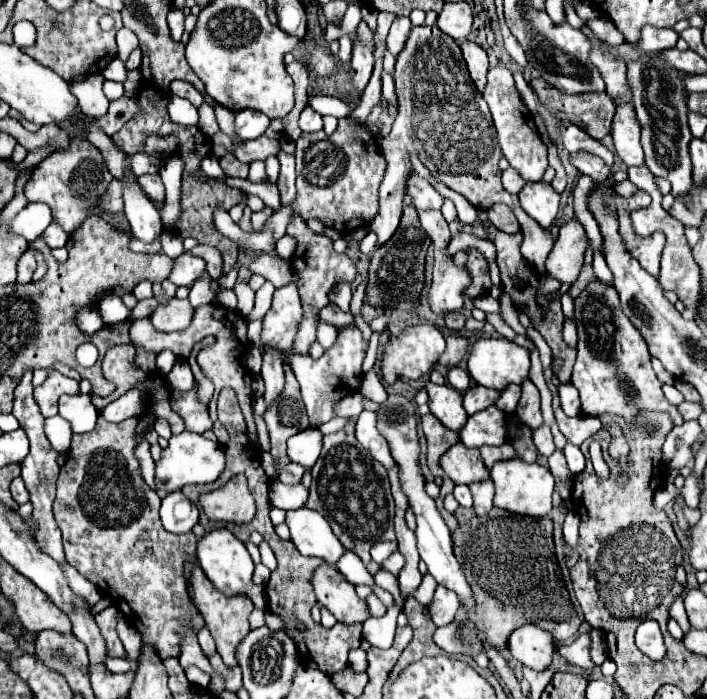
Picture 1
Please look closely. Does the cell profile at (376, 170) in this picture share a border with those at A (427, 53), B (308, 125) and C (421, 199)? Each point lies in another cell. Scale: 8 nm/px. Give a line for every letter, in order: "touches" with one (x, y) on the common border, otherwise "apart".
A: touches (381, 182)
B: touches (312, 132)
C: apart

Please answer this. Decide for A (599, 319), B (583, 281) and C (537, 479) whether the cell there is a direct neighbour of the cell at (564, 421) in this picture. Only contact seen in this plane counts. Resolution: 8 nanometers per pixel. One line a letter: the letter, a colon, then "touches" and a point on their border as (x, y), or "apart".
A: touches (588, 414)
B: apart
C: apart

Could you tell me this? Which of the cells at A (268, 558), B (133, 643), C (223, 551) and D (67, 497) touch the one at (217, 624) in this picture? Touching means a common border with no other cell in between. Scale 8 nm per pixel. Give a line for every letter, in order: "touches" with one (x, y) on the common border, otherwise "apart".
A: apart
B: apart
C: touches (221, 591)
D: touches (201, 616)

